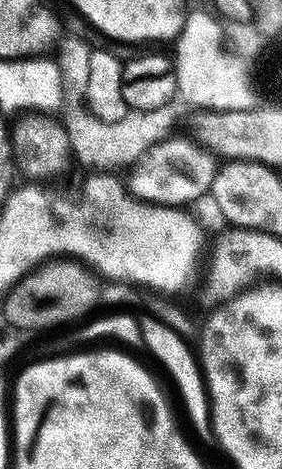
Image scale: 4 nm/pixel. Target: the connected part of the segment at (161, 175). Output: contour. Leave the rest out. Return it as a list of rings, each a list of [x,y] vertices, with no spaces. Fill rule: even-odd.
[[[171,135],[156,142],[129,170],[128,188],[139,201],[149,201],[151,205],[189,206],[189,201],[198,201],[209,194],[212,179],[218,174],[219,162],[215,154],[203,147],[197,140],[185,141]]]

